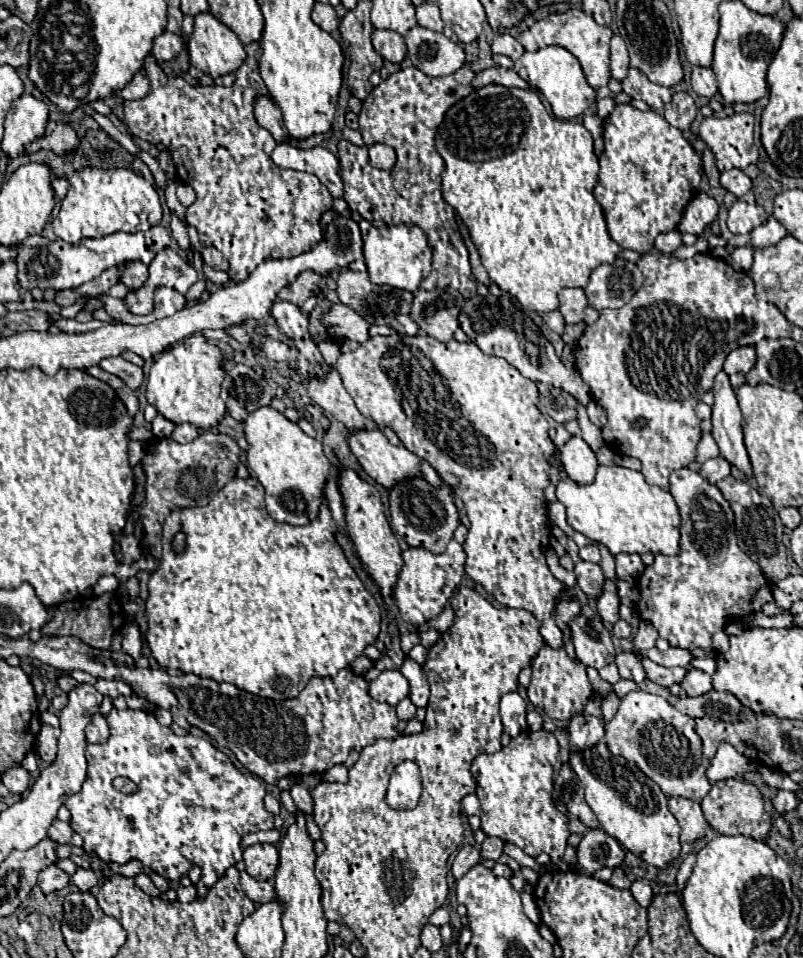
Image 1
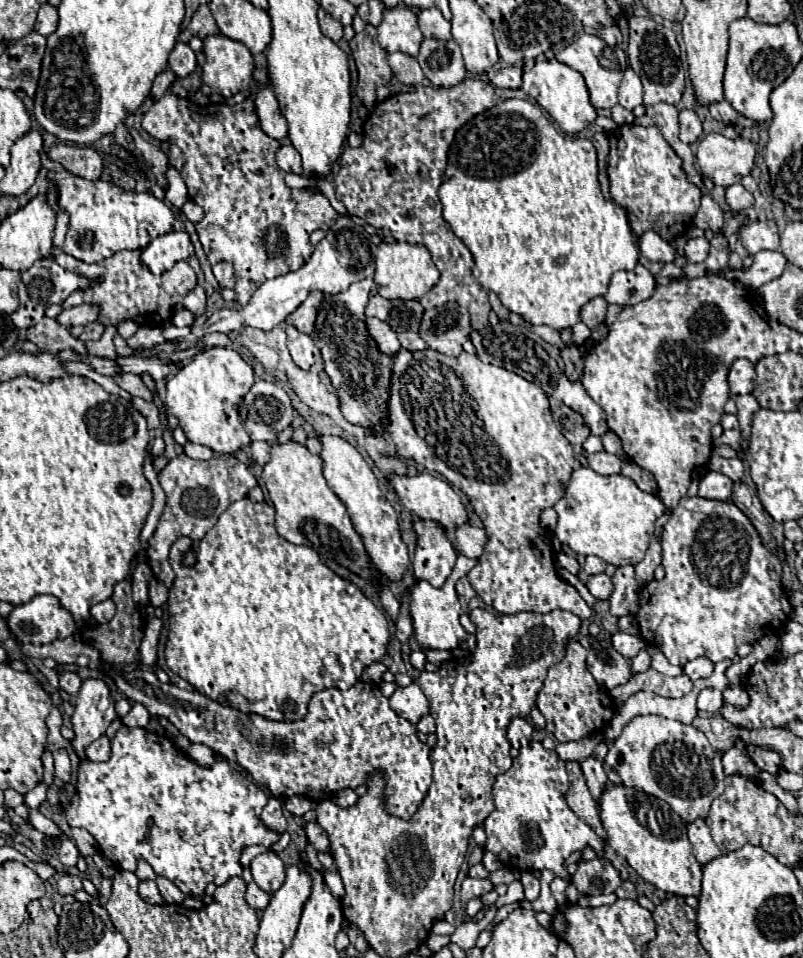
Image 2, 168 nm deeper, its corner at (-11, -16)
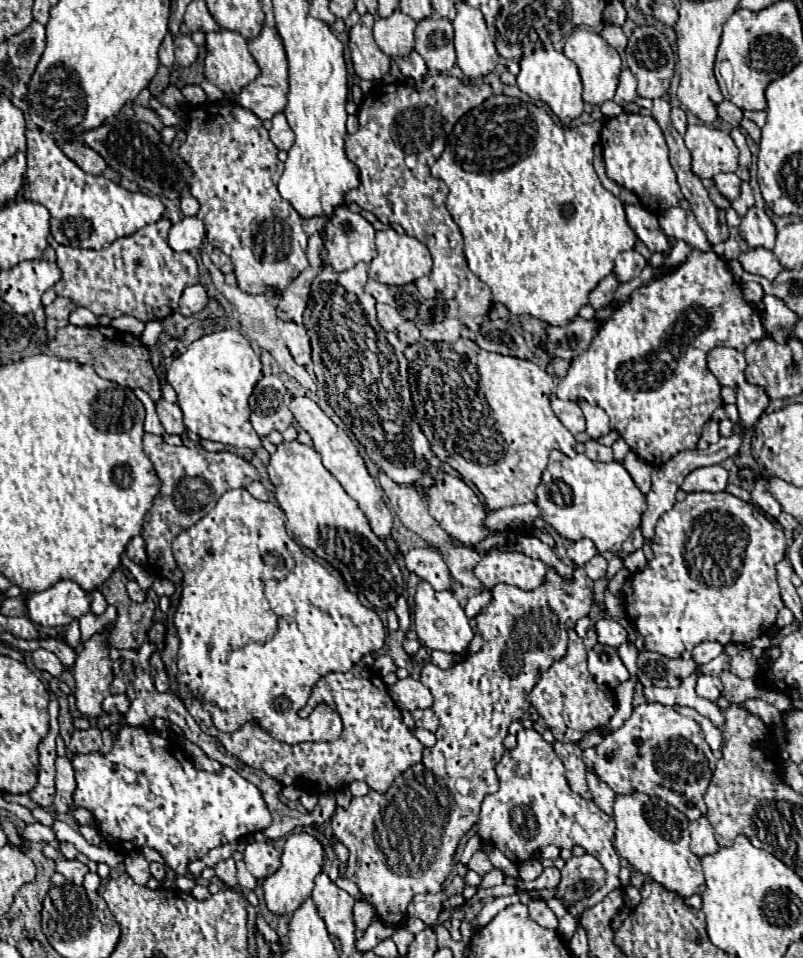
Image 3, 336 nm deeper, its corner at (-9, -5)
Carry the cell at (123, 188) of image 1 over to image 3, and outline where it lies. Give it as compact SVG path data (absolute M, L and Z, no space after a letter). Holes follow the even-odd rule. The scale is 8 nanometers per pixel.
M39 129L27 131L27 173L25 173L25 197L31 201L37 201L45 205L51 213L51 233L61 245L71 245L71 247L83 247L83 249L103 249L111 245L119 237L133 235L137 229L155 223L163 217L165 205L157 195L147 195L147 193L133 193L123 189L121 185L105 179L103 175L89 175L81 171L71 159L65 157L65 153L57 147L57 143Z

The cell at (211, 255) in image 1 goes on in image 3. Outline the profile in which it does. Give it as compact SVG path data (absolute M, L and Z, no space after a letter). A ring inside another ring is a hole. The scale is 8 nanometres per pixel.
M213 249L211 251L211 261L215 267L219 267L223 273L233 273L233 263L231 259L221 251L221 249Z

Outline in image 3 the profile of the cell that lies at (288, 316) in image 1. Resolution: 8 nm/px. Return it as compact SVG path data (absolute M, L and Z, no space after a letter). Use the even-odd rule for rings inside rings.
M285 323L283 325L283 331L281 331L281 337L285 341L285 345L289 347L293 359L303 365L303 367L311 367L313 361L311 361L311 345L309 345L309 337L307 337L307 331L303 325L297 325L297 323Z

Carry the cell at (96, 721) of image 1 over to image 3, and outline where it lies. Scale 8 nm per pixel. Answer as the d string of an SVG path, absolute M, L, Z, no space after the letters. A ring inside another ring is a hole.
M93 725L91 729L87 731L73 731L71 735L71 749L75 753L93 753L93 751L99 751L103 741L101 741L101 731Z

